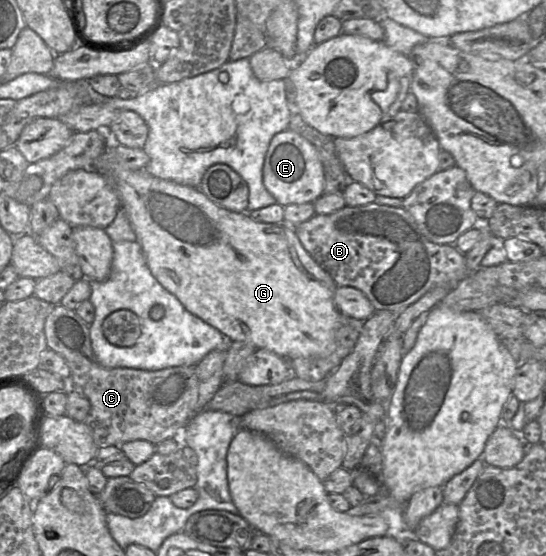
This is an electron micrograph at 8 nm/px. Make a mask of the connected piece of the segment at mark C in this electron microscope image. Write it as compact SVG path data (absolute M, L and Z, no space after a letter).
M61 304L55 305L44 325L47 346L61 355L70 369L69 388L76 388L85 396L91 405L84 423L91 431L95 444L101 447L117 446L135 441L145 440L158 445L167 439L181 439L187 423L195 416L194 408L198 400L198 379L195 367L170 367L157 371L132 368L104 368L95 359L89 325L74 310Z

